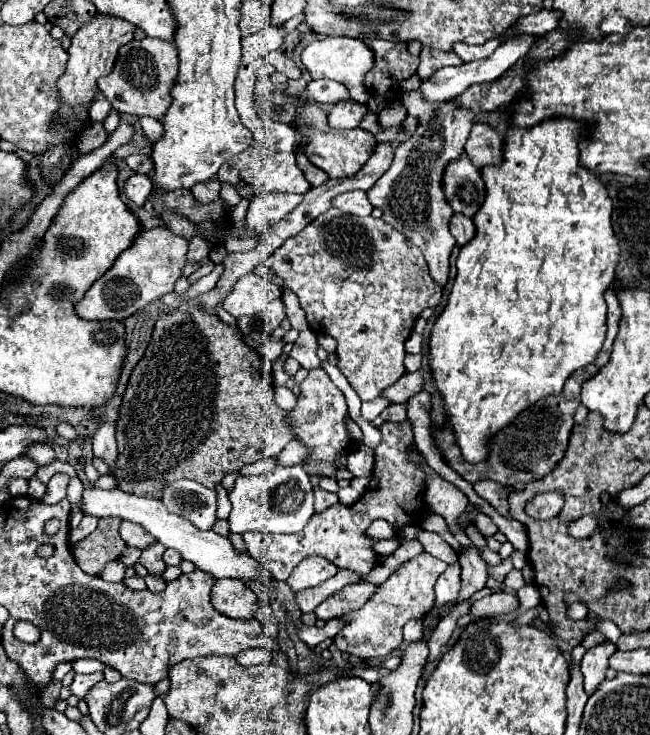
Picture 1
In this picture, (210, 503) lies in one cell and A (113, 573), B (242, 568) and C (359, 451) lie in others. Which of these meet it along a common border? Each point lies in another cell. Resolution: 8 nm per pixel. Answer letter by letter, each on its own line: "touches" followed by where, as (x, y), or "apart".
A: apart
B: touches (183, 517)
C: apart

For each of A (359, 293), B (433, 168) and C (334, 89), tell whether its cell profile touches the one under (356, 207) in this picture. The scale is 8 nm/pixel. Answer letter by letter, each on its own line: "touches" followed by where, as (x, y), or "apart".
A: touches (351, 213)
B: touches (368, 200)
C: apart

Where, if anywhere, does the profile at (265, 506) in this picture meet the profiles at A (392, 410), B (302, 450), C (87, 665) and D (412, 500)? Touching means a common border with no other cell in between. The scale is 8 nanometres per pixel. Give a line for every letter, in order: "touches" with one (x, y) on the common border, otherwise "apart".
A: apart
B: touches (289, 465)
C: apart
D: touches (280, 532)

